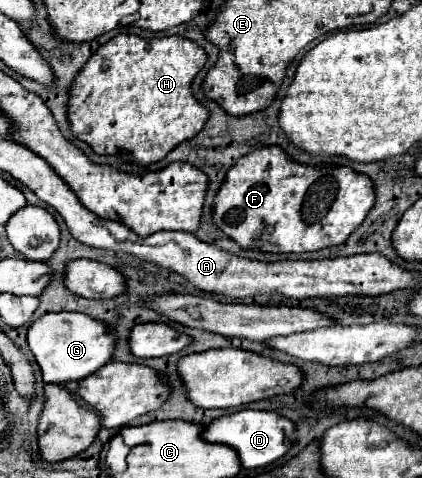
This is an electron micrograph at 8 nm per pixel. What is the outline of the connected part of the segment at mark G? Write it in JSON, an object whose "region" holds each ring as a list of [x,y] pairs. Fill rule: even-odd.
{"region":[[[80,312],[44,314],[28,326],[26,340],[34,360],[42,370],[44,384],[66,384],[72,380],[82,380],[108,364],[114,352],[114,332],[106,328],[106,324]]]}

